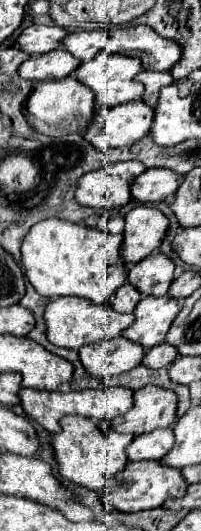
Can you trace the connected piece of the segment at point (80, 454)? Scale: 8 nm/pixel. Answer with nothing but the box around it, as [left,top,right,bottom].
[52,416,136,492]

